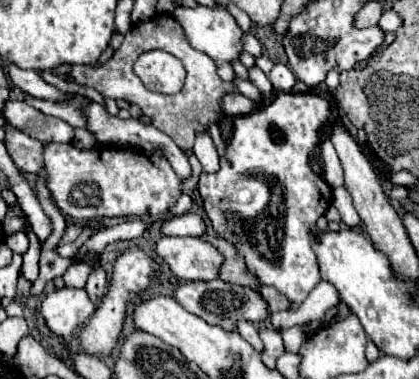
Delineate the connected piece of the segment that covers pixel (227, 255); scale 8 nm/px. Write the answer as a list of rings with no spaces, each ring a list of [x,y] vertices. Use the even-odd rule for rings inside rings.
[[[207,229],[205,235],[201,235],[199,239],[211,243],[211,245],[223,255],[223,263],[221,263],[221,267],[219,267],[219,279],[221,279],[221,281],[233,283],[233,285],[259,287],[259,281],[257,281],[255,277],[249,277],[249,275],[245,273],[245,265],[243,265],[241,257],[237,257],[235,249],[233,249],[227,241],[221,241],[221,237],[213,235],[211,229]]]

